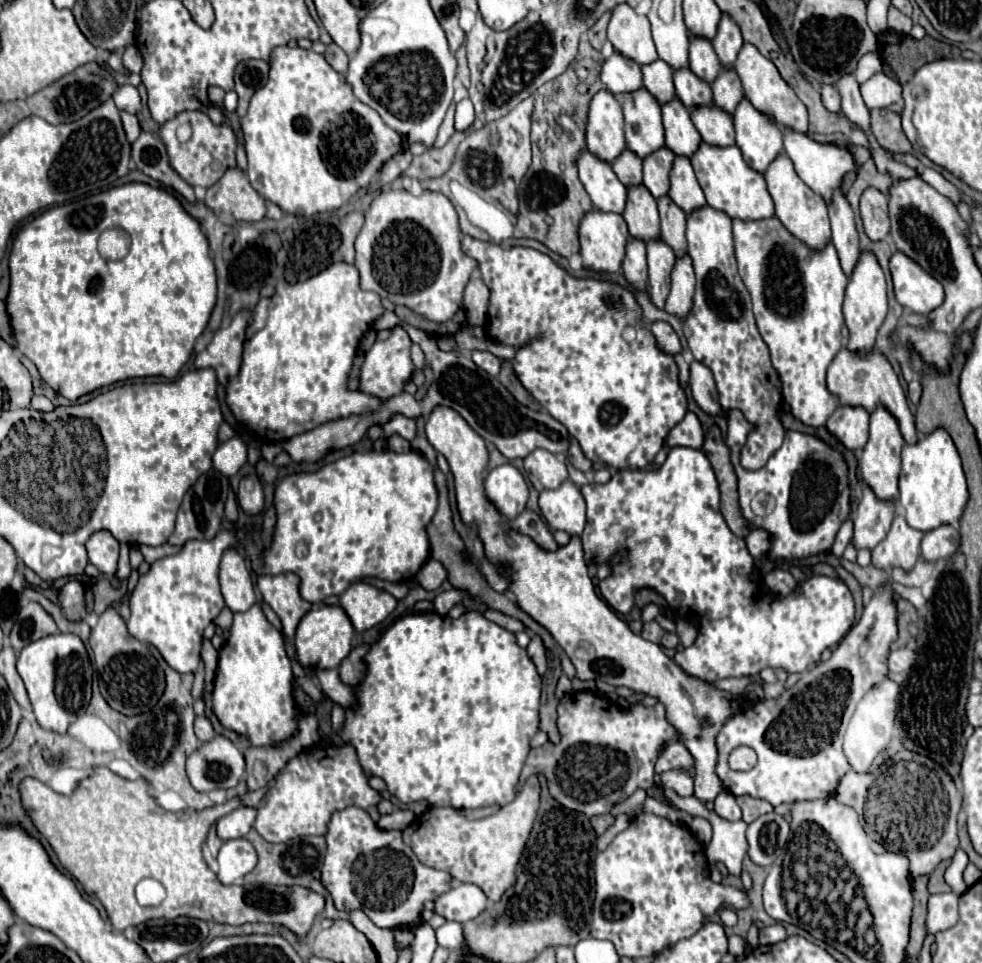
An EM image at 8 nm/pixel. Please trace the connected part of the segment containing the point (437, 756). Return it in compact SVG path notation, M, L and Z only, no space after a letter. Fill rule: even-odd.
M434 612L428 614L408 614L400 618L396 624L392 624L378 642L372 644L370 652L364 656L366 664L366 676L364 680L354 688L356 692L356 704L352 708L346 708L346 720L340 730L340 736L344 742L350 742L356 748L360 766L364 774L378 776L386 782L388 792L396 796L400 802L416 802L416 800L428 800L432 806L450 806L450 808L484 808L492 804L508 804L516 798L516 786L520 780L522 766L526 762L526 756L530 752L530 740L540 730L540 692L542 692L542 680L536 672L536 666L528 658L526 650L516 644L516 636L498 624L486 620L478 612L466 612L458 620L450 616L440 616Z

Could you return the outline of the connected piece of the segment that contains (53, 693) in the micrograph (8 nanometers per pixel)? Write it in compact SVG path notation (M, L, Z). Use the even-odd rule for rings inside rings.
M62 632L44 636L22 648L16 668L28 690L38 724L46 730L66 734L66 728L78 718L78 712L84 706L84 698L92 696L92 664L82 640L76 634Z

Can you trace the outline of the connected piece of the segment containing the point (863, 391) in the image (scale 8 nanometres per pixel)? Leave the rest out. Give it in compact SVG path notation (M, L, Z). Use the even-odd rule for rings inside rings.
M842 346L842 350L836 354L836 358L832 360L828 368L828 390L840 398L840 404L864 406L868 412L872 412L876 404L884 404L896 416L904 440L908 444L914 444L918 440L914 418L906 404L906 396L898 382L898 376L892 364L888 362L888 358L878 348L872 348L868 354L860 354L860 352L852 352L850 348Z

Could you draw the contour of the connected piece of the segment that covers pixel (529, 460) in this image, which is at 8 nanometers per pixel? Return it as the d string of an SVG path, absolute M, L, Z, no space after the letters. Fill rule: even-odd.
M542 448L532 450L524 458L524 470L538 492L558 488L564 480L568 480L566 464L562 464L552 452Z

